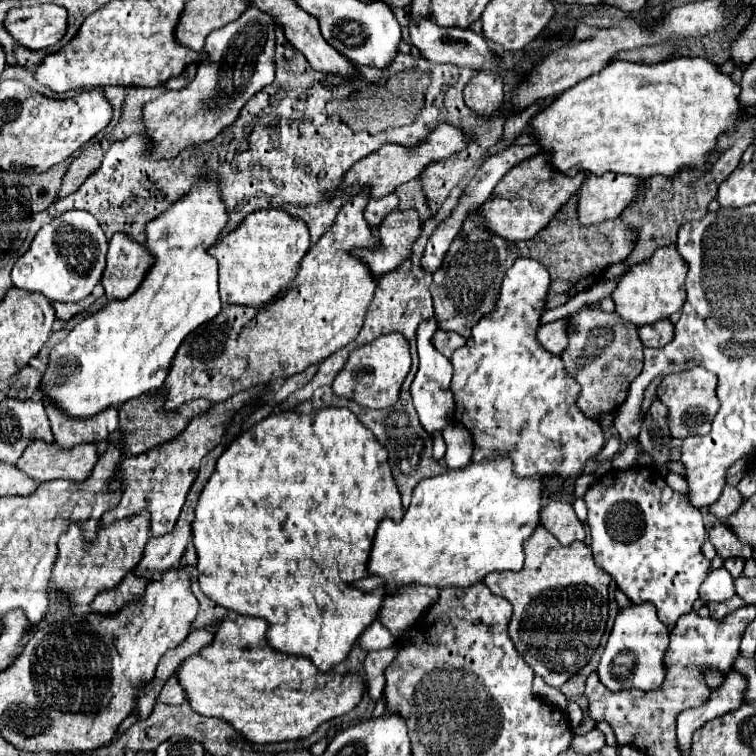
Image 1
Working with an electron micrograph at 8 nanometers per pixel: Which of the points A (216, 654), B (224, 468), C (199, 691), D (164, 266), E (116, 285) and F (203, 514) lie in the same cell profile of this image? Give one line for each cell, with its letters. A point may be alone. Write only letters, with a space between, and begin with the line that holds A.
A C
B F
D
E

